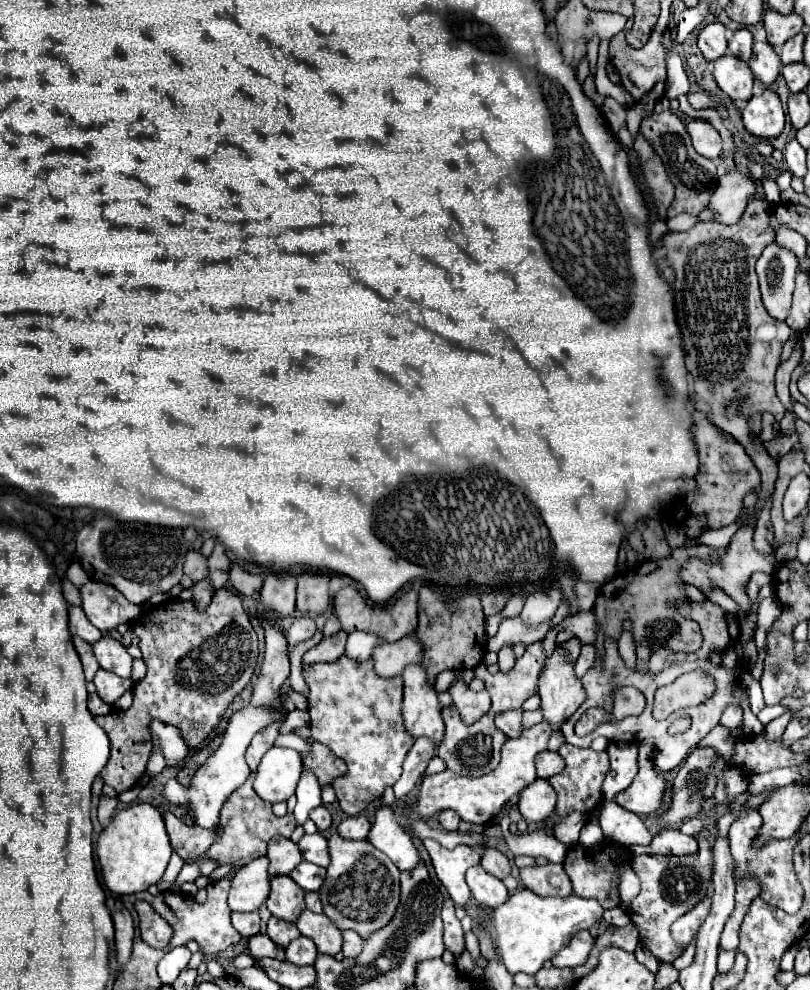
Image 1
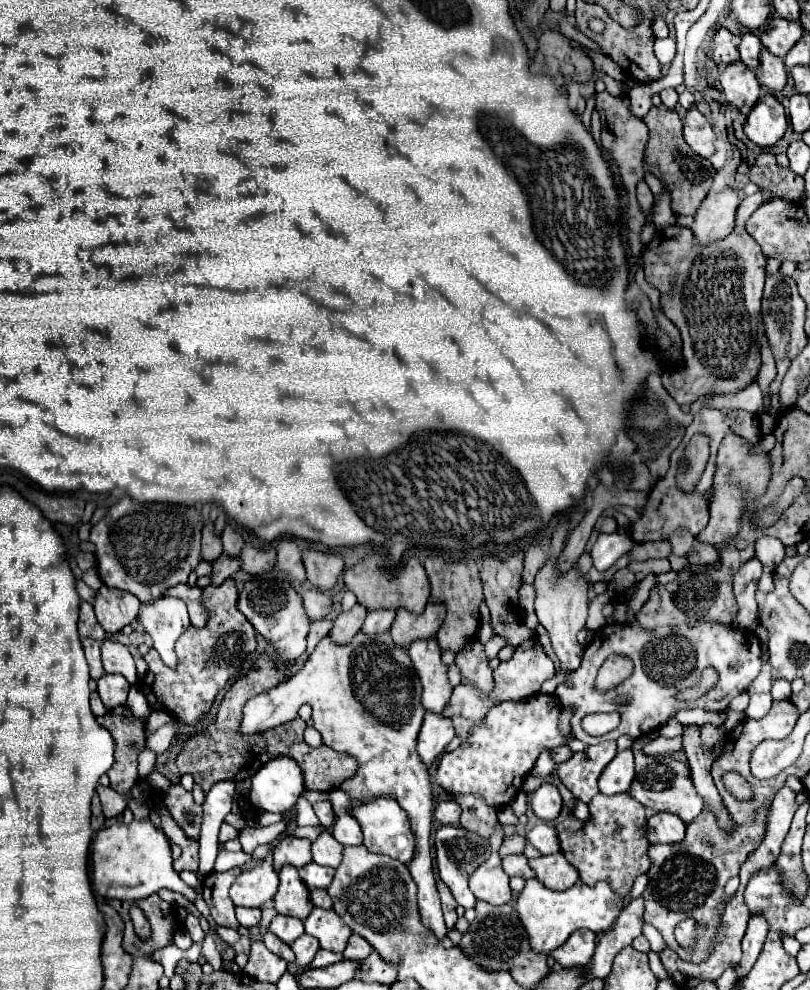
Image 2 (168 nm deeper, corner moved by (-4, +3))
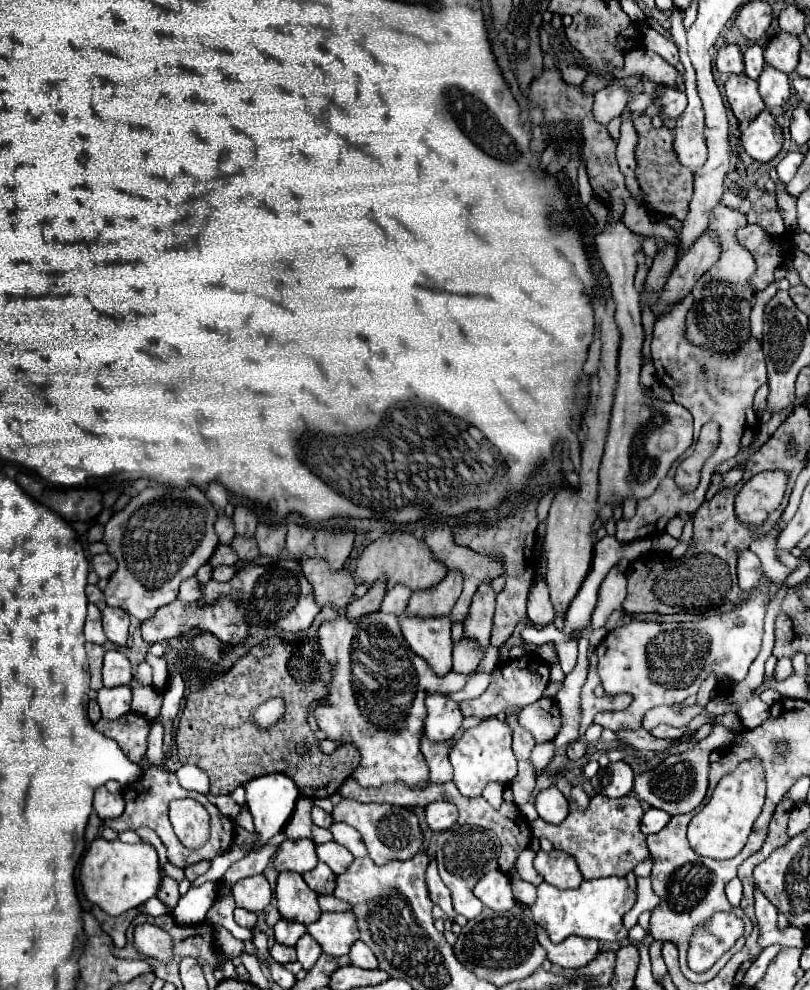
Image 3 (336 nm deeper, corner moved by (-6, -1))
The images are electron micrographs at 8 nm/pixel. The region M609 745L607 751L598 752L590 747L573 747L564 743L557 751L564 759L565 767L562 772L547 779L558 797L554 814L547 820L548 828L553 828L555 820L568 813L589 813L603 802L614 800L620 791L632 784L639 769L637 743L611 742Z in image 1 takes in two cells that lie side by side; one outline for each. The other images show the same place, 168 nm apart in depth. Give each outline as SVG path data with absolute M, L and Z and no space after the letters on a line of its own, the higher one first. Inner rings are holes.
M611 742L607 749L610 769L602 783L603 802L610 802L624 791L636 777L638 765L637 743Z
M564 743L557 753L564 759L565 767L562 772L547 779L556 790L558 797L554 814L547 820L548 828L553 828L555 820L568 813L589 813L601 806L603 804L602 783L610 769L607 751L598 752L590 747L573 747L573 745Z

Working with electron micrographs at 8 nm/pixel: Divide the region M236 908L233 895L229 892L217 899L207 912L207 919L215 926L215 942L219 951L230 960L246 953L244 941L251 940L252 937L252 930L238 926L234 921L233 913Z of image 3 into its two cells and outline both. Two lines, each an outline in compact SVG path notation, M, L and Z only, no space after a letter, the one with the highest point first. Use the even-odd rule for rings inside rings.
M229 892L229 894L217 899L215 904L211 906L207 912L207 919L215 927L223 926L223 928L227 928L237 939L241 938L243 941L251 940L252 930L238 926L236 921L234 921L233 913L236 908L233 895Z
M223 926L215 927L215 942L219 947L219 951L223 952L230 960L239 958L246 953L245 942L241 938L235 938L227 928Z

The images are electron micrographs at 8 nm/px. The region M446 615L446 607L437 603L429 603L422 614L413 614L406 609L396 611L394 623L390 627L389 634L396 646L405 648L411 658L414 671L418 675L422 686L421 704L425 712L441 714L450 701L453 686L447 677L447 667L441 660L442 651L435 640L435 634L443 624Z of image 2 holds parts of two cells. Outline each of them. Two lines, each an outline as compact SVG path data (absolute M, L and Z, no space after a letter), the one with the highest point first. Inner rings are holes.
M429 603L419 615L406 609L399 609L396 611L389 634L396 646L408 649L415 640L429 640L435 637L445 615L446 607L440 603Z
M435 637L415 640L407 651L422 686L421 704L425 712L441 714L450 701L453 686L448 681L447 667L441 660L442 651Z

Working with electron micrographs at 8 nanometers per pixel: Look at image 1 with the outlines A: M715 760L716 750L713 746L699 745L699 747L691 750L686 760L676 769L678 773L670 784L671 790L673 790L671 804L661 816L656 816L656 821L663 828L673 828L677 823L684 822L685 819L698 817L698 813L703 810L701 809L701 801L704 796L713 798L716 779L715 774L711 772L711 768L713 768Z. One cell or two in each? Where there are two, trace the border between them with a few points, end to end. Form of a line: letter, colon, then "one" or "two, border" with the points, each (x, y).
A: one

